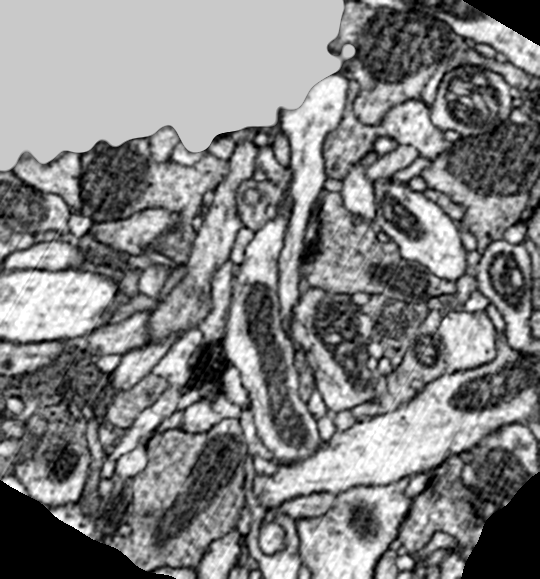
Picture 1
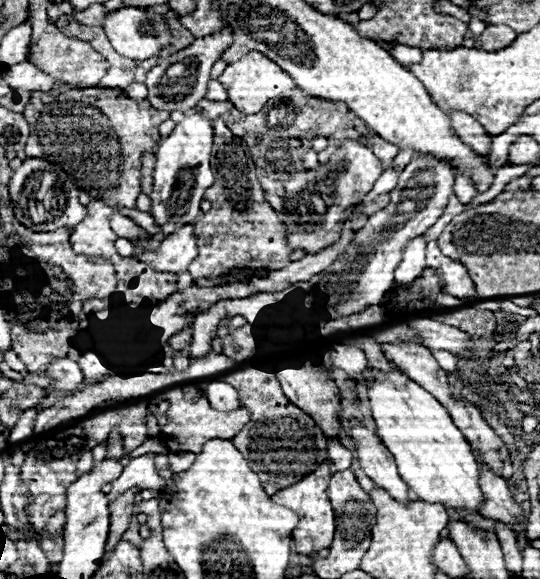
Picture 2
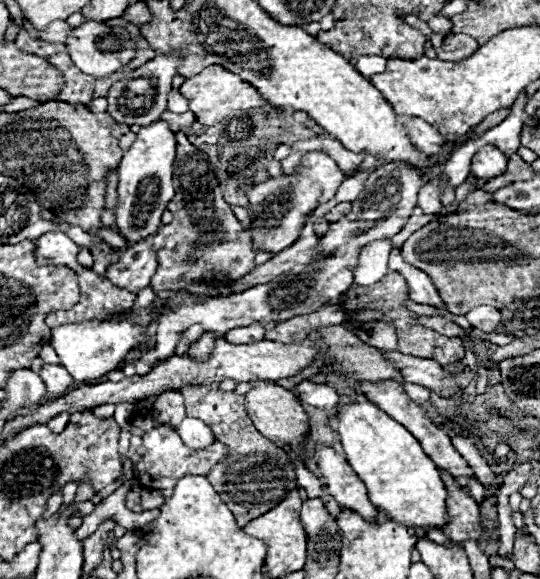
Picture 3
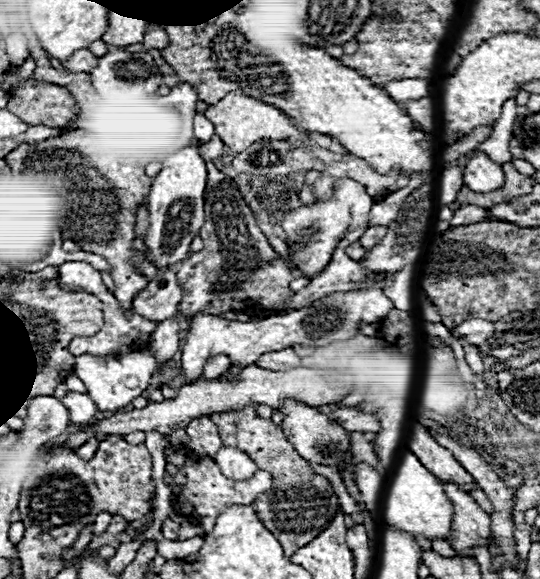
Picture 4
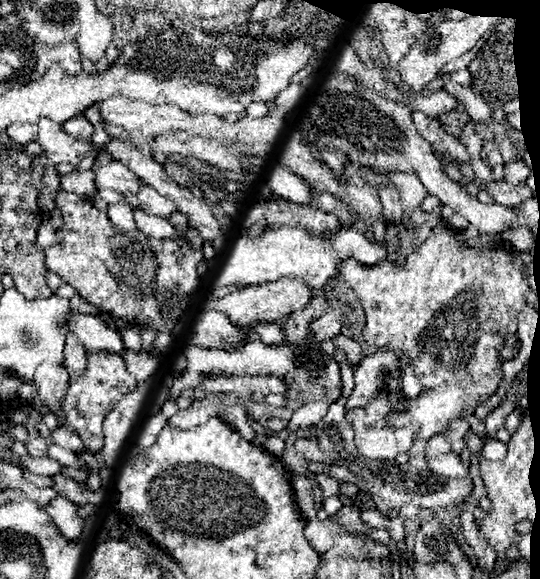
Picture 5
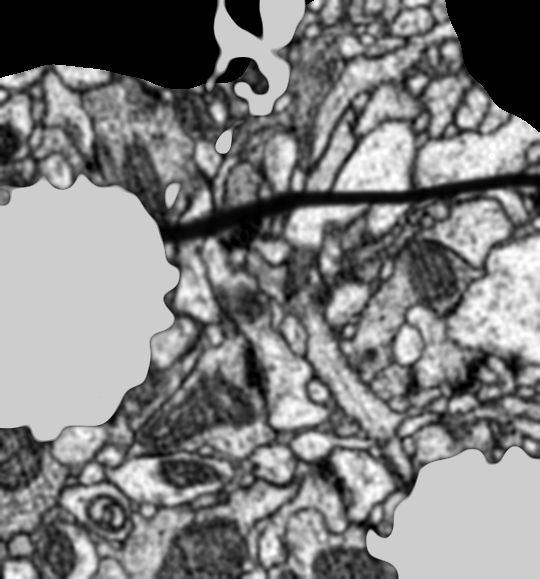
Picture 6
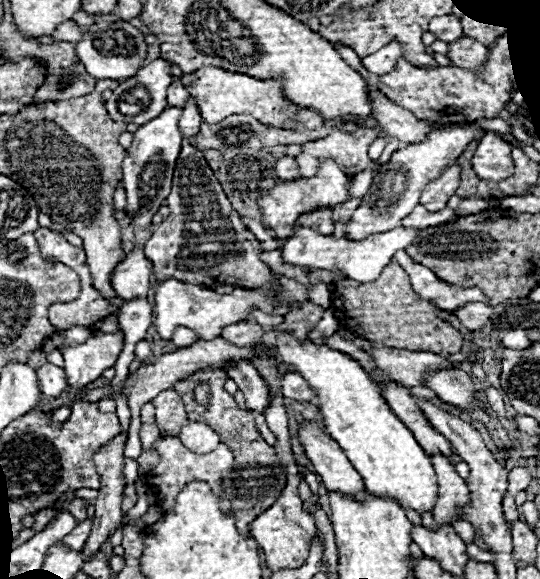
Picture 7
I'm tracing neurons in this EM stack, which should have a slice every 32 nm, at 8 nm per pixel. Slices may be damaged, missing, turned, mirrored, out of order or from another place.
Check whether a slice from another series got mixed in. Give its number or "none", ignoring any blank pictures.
5

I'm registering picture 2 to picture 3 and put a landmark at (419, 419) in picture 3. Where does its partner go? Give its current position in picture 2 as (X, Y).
(448, 388)

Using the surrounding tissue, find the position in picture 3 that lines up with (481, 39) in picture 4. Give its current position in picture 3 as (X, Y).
(502, 28)

